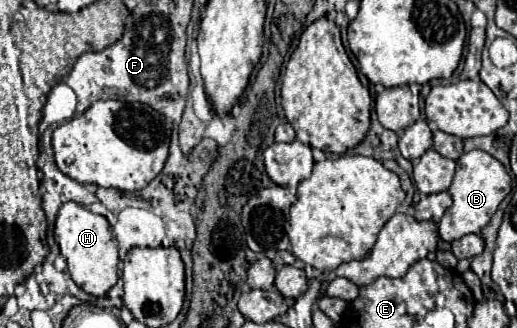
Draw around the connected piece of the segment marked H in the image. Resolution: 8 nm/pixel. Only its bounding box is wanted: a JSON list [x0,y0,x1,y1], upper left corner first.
[54,202,118,296]

